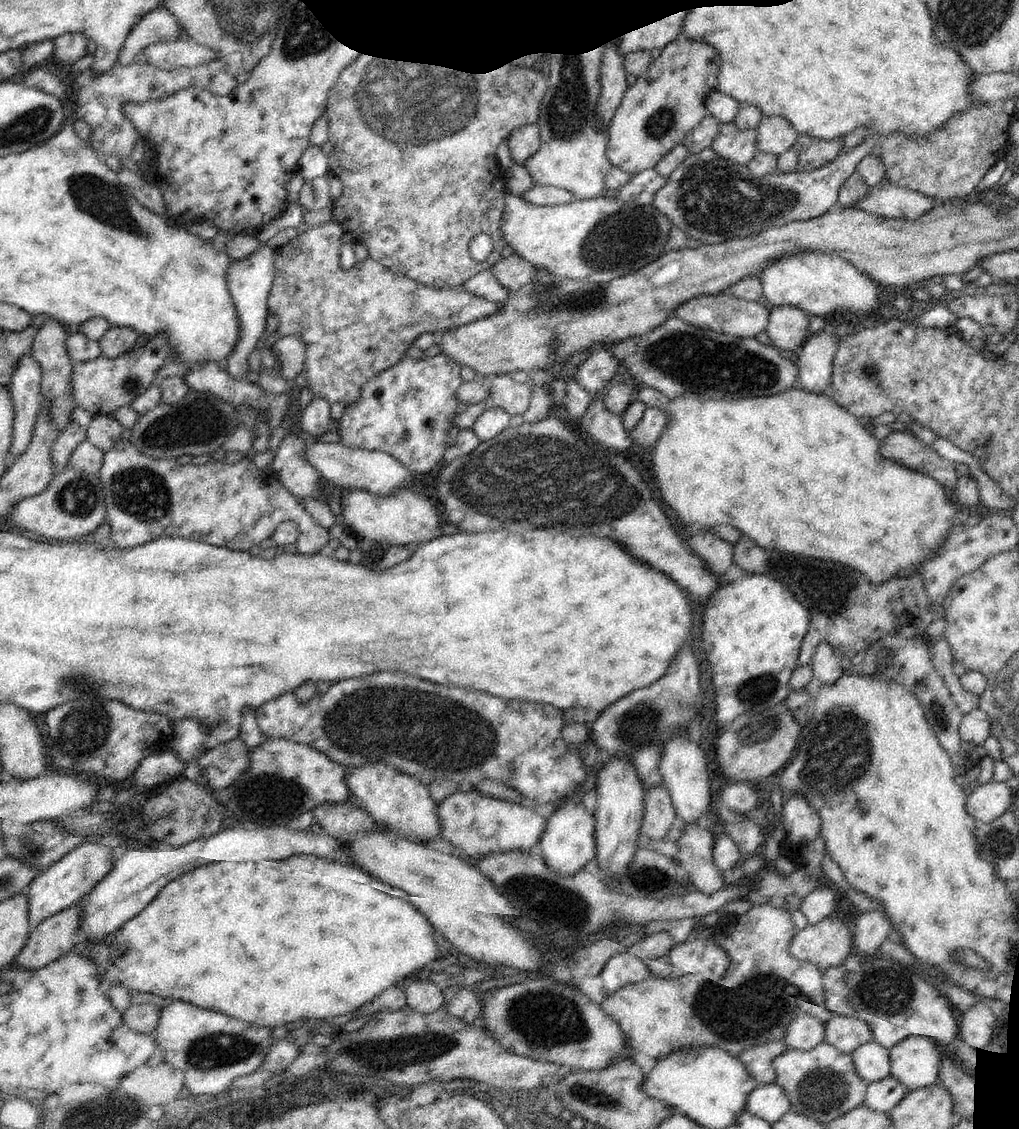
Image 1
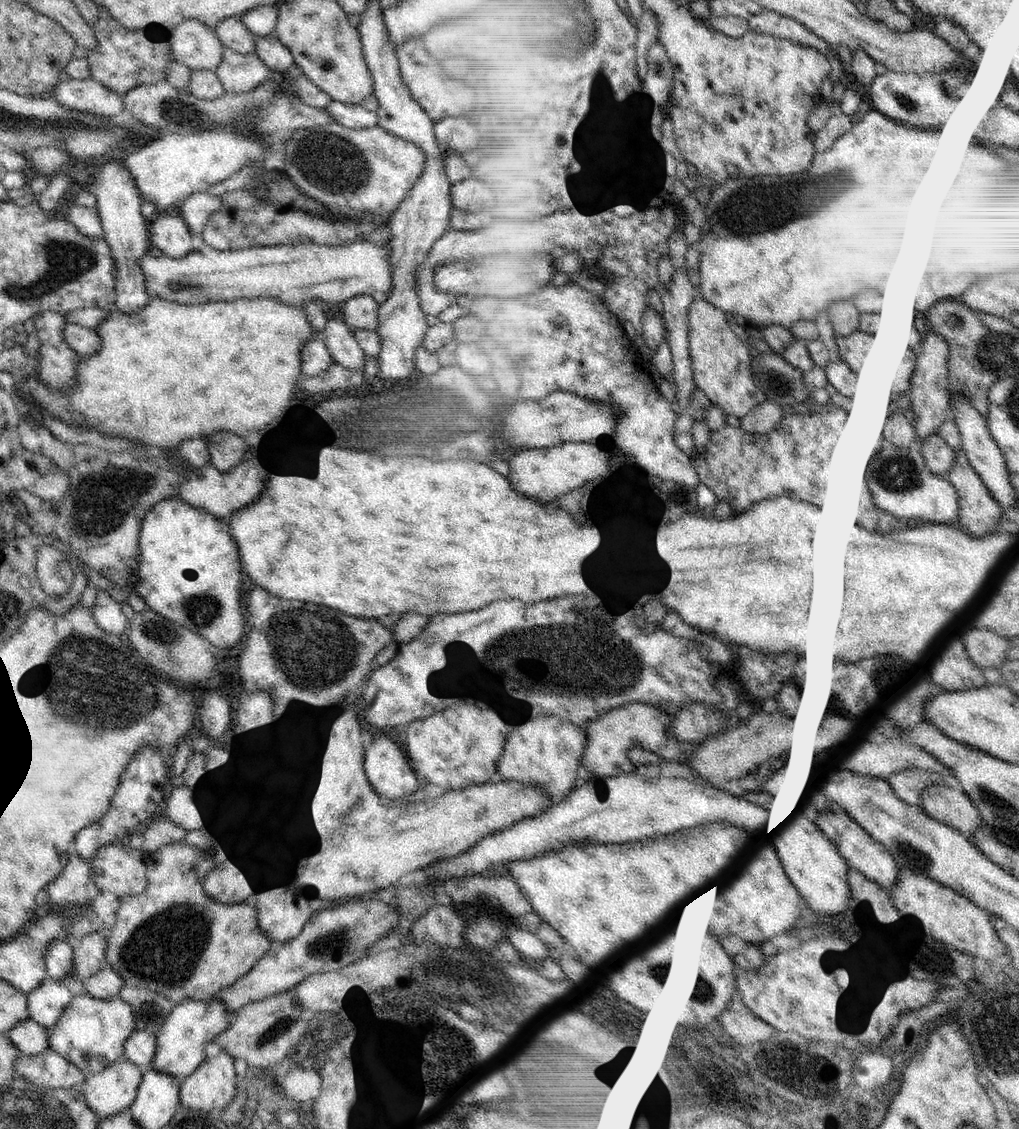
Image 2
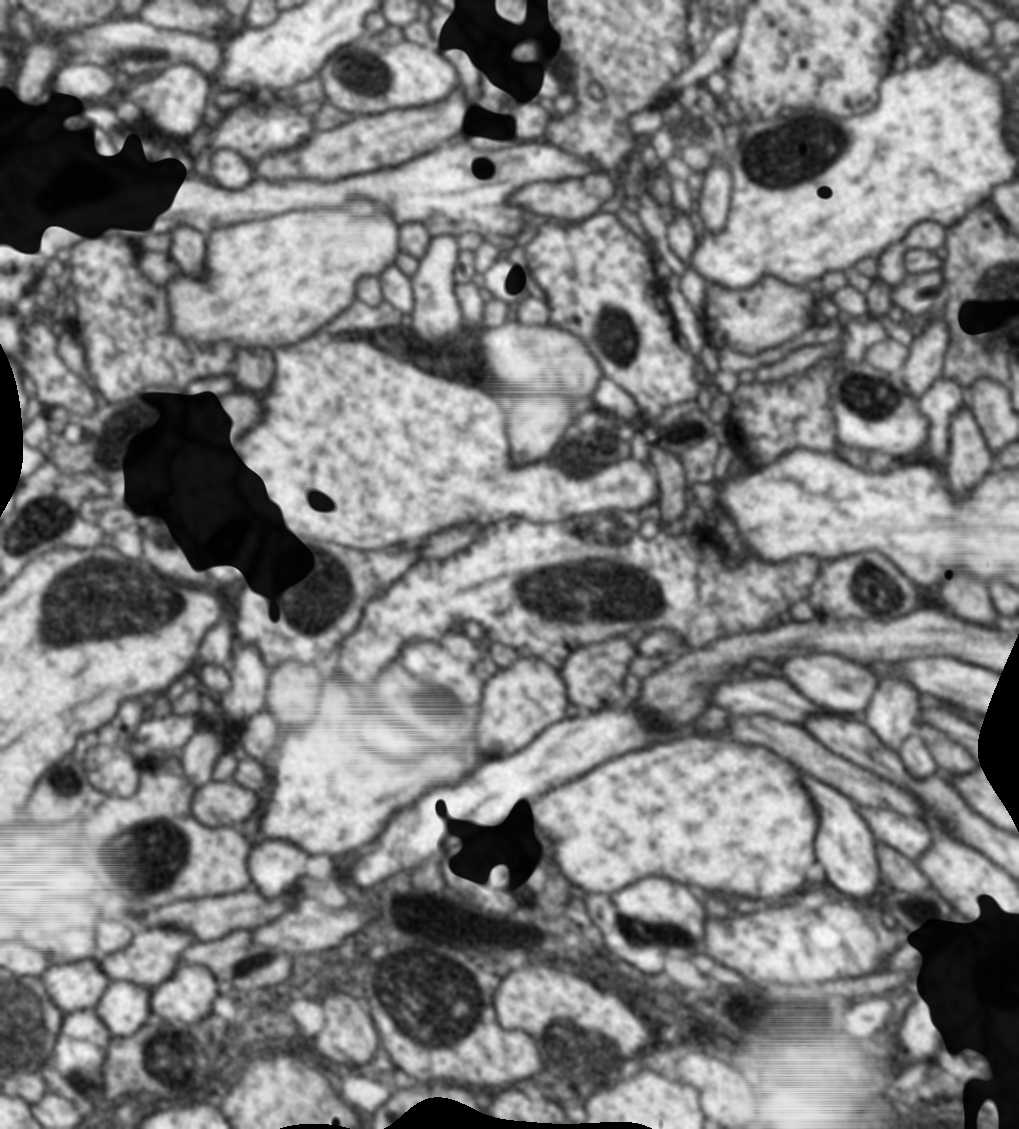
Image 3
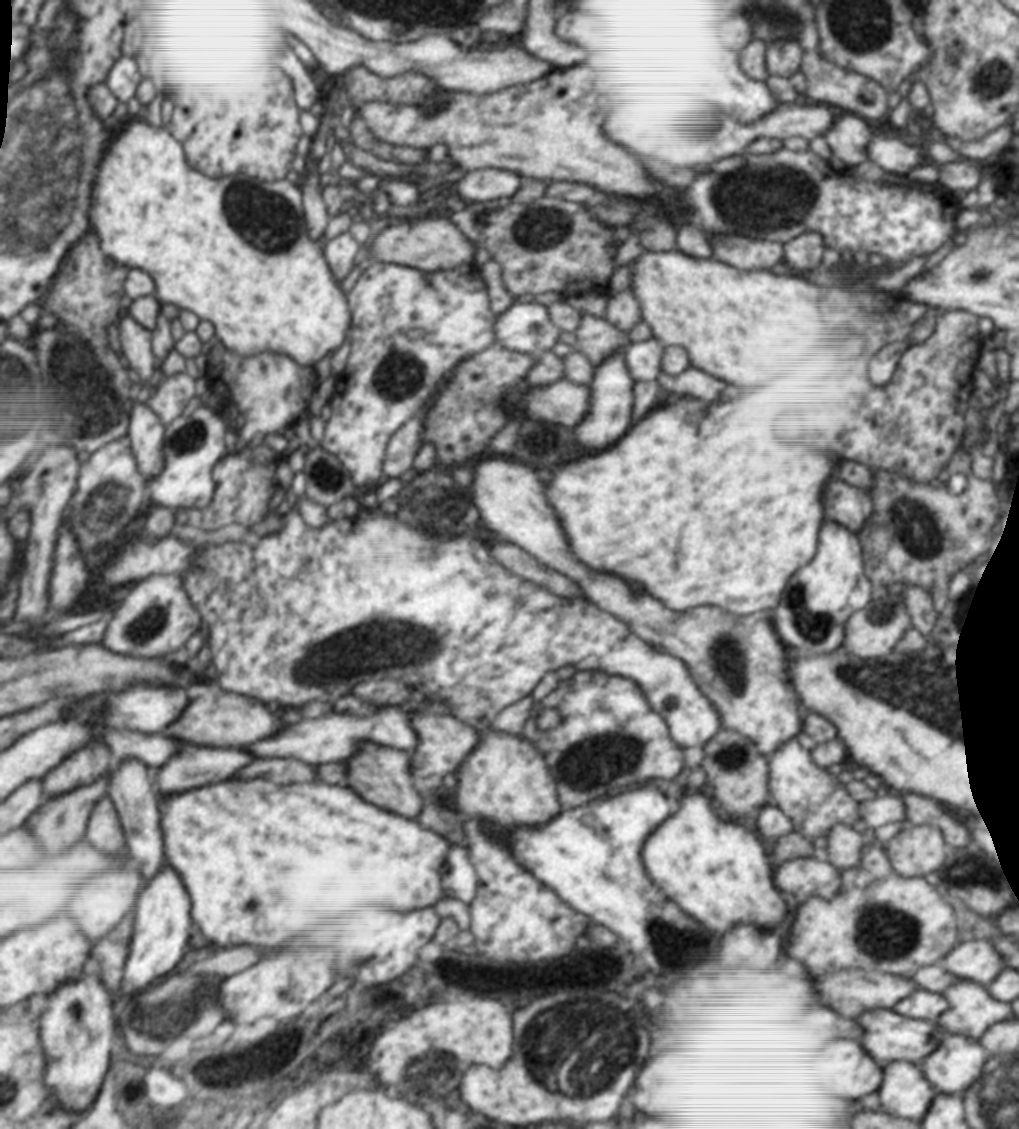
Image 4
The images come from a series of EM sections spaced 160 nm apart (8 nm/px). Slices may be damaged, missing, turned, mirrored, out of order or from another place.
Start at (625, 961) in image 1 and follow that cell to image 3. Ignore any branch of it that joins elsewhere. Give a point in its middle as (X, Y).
(276, 866)

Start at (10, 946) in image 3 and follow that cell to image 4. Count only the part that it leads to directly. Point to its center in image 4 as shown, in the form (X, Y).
(1013, 1037)

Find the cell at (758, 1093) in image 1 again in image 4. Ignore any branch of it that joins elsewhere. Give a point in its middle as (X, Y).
(920, 1005)

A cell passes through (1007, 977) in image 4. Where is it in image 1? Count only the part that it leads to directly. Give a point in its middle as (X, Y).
(870, 1062)

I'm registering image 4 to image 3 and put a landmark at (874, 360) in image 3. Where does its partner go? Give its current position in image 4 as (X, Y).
(172, 406)

